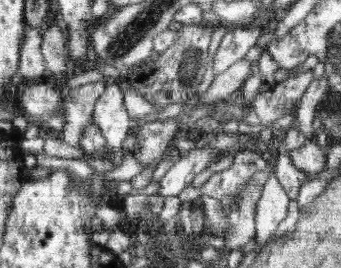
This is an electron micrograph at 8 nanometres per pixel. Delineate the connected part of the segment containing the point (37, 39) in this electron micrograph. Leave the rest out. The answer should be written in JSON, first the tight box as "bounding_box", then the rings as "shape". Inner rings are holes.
{"bounding_box":[19,28,46,83],"shape":[[[27,28],[21,39],[19,51],[19,71],[27,83],[39,83],[46,77],[46,64],[41,45],[41,31]]]}

